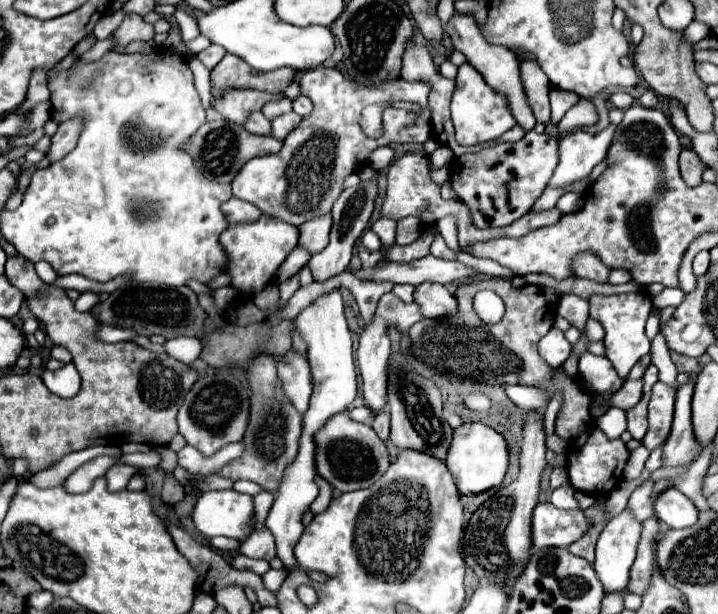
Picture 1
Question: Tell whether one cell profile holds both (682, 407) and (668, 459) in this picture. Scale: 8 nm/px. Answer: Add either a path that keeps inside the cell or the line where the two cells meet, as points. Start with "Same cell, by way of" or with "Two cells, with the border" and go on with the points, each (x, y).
Same cell, by way of (677, 433)

